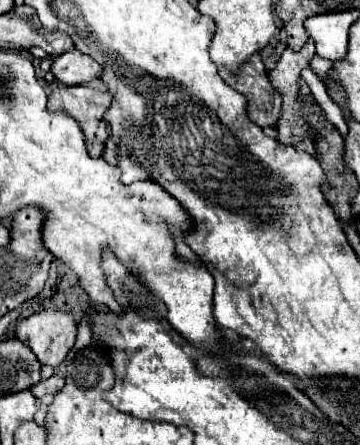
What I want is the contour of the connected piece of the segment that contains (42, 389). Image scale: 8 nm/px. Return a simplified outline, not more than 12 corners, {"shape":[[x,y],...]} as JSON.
{"shape":[[59,375],[33,385],[33,395],[51,405],[55,393],[63,387]]}

